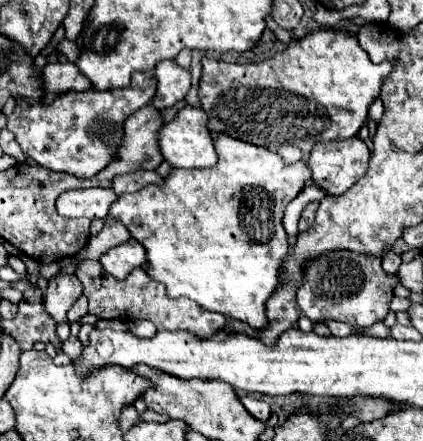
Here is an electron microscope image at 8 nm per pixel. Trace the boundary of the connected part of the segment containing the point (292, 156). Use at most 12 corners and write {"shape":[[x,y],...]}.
{"shape":[[282,145],[277,153],[286,165],[300,160],[300,149],[293,145]]}

